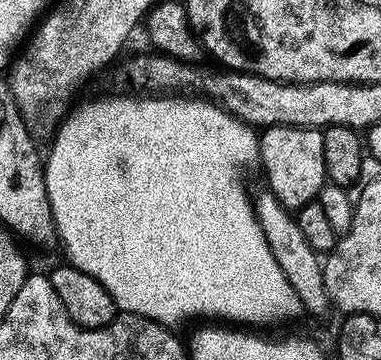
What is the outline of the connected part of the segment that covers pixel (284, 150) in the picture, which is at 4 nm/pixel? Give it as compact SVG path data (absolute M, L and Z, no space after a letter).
M272 125L261 130L258 138L258 161L266 172L268 192L285 209L297 211L318 199L318 192L328 184L324 167L323 130Z

